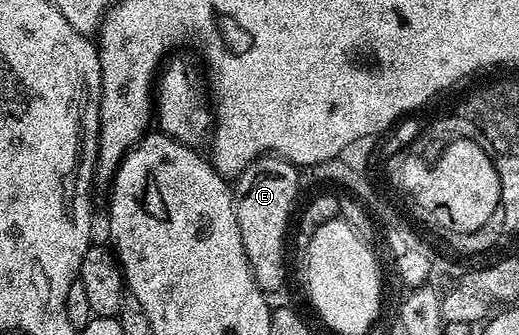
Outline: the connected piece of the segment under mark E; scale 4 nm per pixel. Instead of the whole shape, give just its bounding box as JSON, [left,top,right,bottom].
[233,156,299,292]

